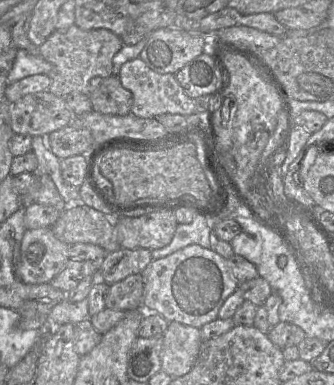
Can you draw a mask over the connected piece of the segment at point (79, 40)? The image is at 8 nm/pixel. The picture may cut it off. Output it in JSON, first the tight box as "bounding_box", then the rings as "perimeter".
{"bounding_box":[39,25,123,97],"perimeter":[[[72,25],[66,30],[55,30],[39,46],[40,56],[52,65],[52,70],[48,74],[51,78],[48,90],[59,97],[72,93],[89,96],[90,84],[93,79],[112,75],[113,58],[123,45],[119,36],[104,28],[83,30]]]}

